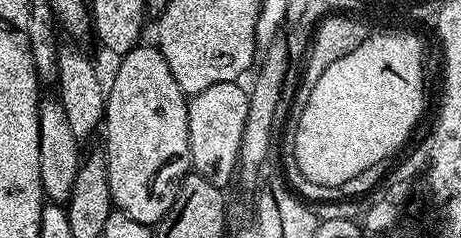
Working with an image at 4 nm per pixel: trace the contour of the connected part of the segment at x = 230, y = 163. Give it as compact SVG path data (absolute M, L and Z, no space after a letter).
M240 82L211 85L203 93L189 99L189 148L191 167L196 174L207 177L211 185L222 189L235 179L239 168L239 145L243 141L243 125L247 125L249 92Z

